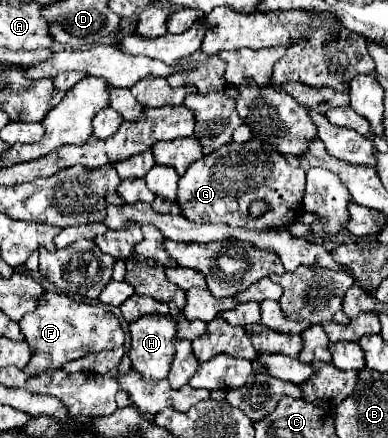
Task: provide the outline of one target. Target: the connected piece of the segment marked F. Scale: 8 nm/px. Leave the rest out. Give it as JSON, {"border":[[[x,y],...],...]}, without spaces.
{"border":[[[45,293],[33,313],[27,313],[21,321],[21,333],[31,347],[31,361],[23,369],[25,375],[39,375],[49,369],[61,369],[65,363],[99,353],[105,349],[121,347],[125,341],[119,319],[105,305],[89,305],[69,299],[61,293]]]}

